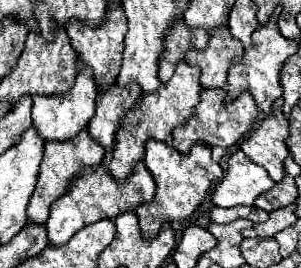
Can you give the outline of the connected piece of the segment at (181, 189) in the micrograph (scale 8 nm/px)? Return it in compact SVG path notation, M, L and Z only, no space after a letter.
M149 138L145 144L145 166L151 170L157 190L151 202L139 204L135 208L135 214L139 218L139 228L143 238L155 238L163 226L163 222L173 220L185 220L189 218L197 206L203 202L205 194L211 190L213 184L217 184L223 176L223 170L217 162L211 158L211 148L207 144L195 144L187 154L177 152L167 142L159 142Z

